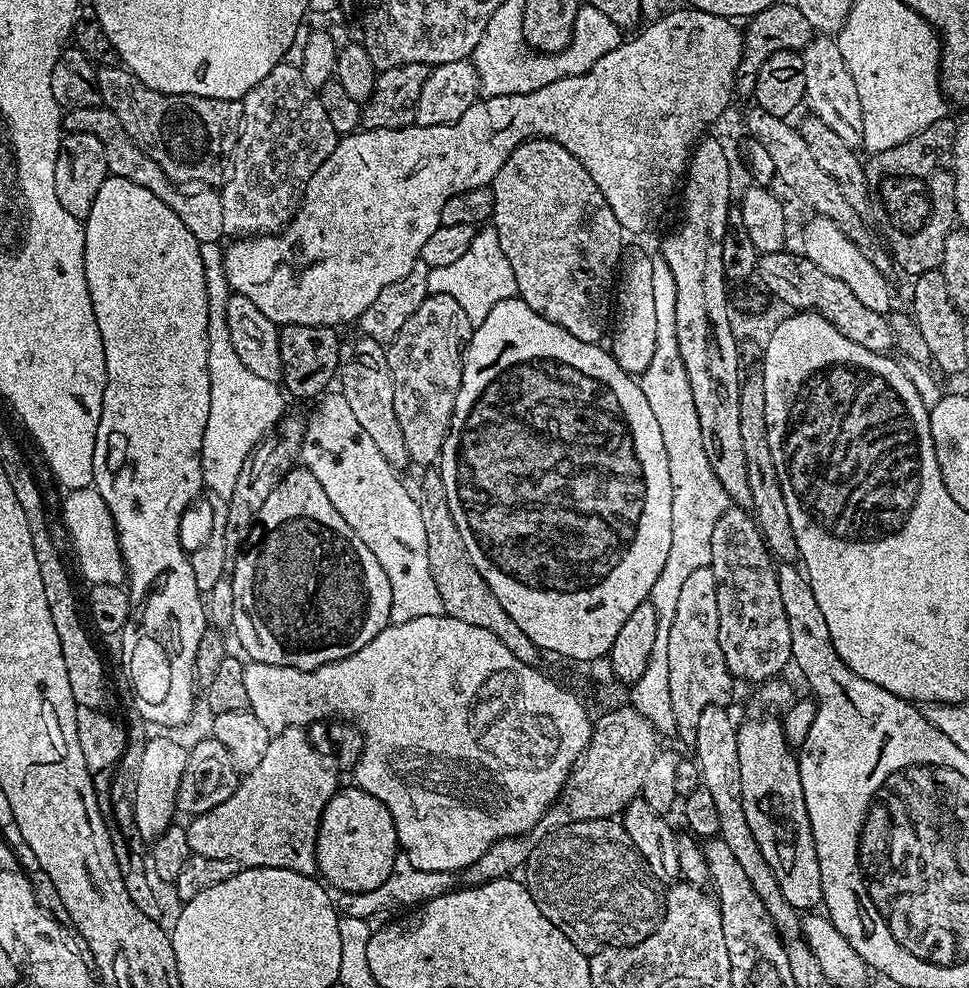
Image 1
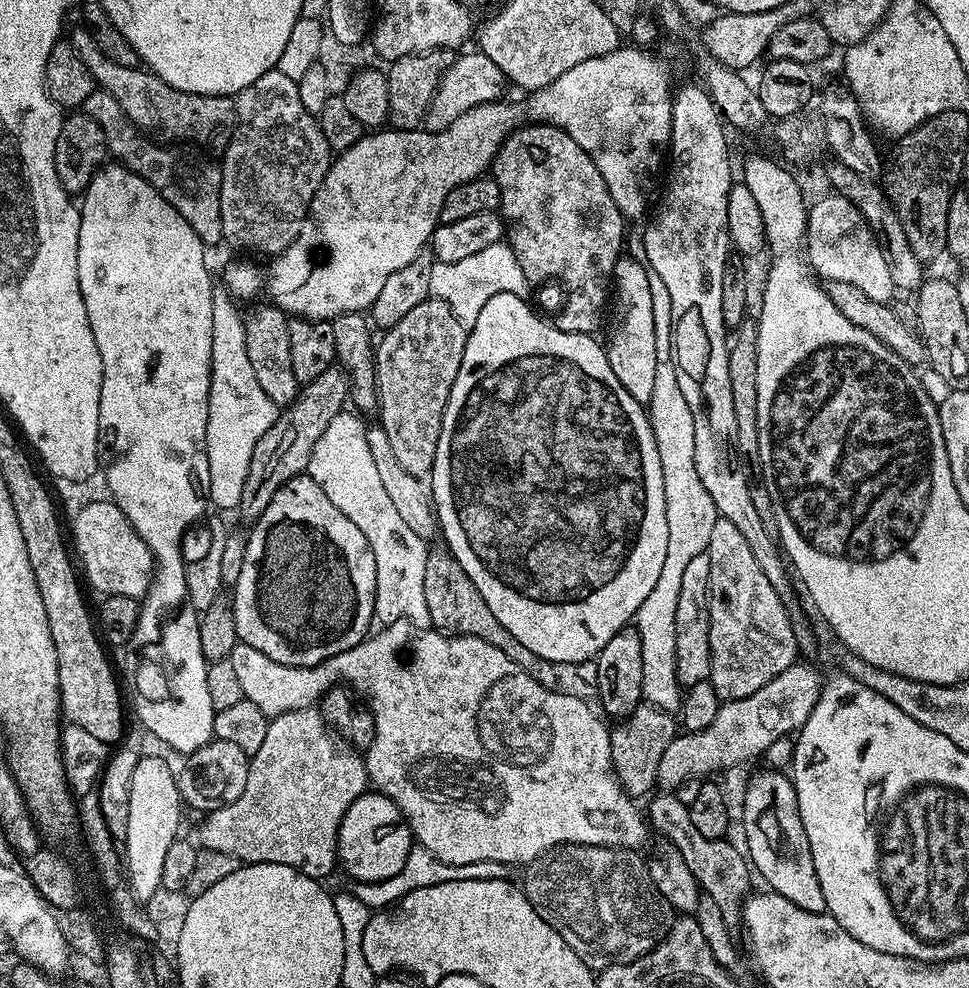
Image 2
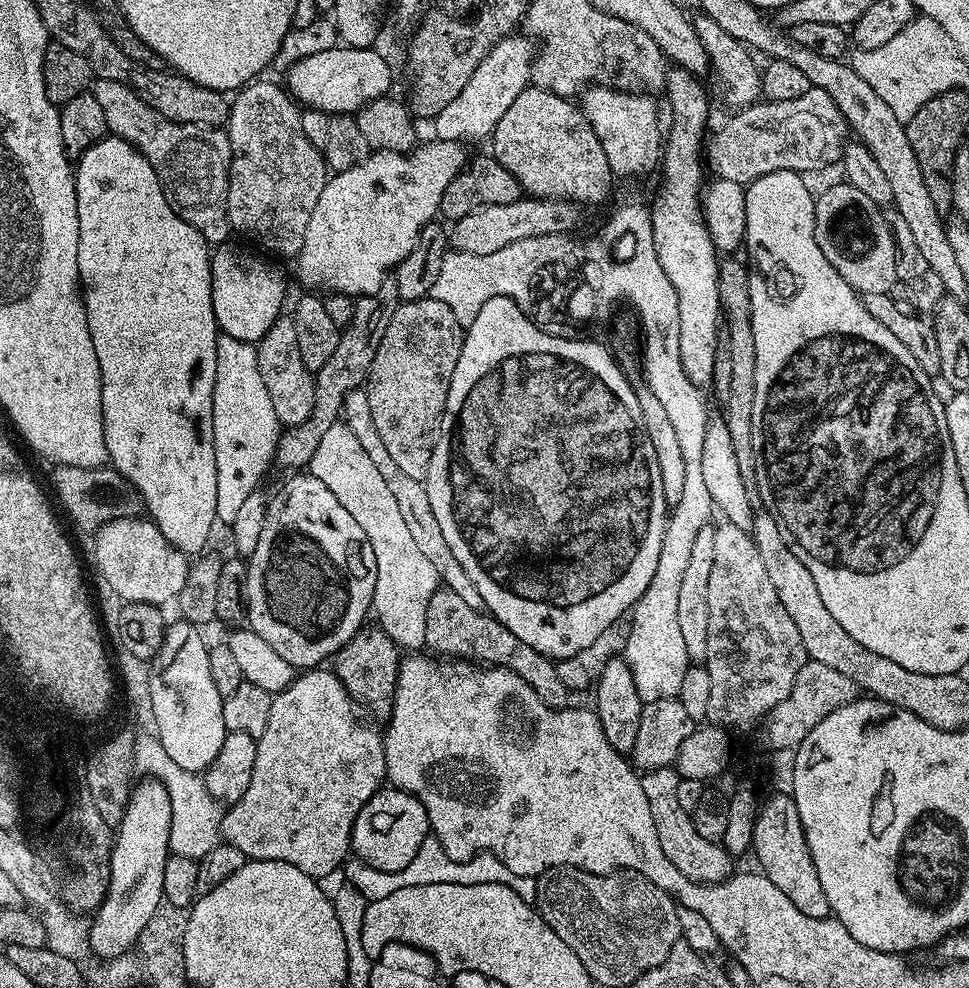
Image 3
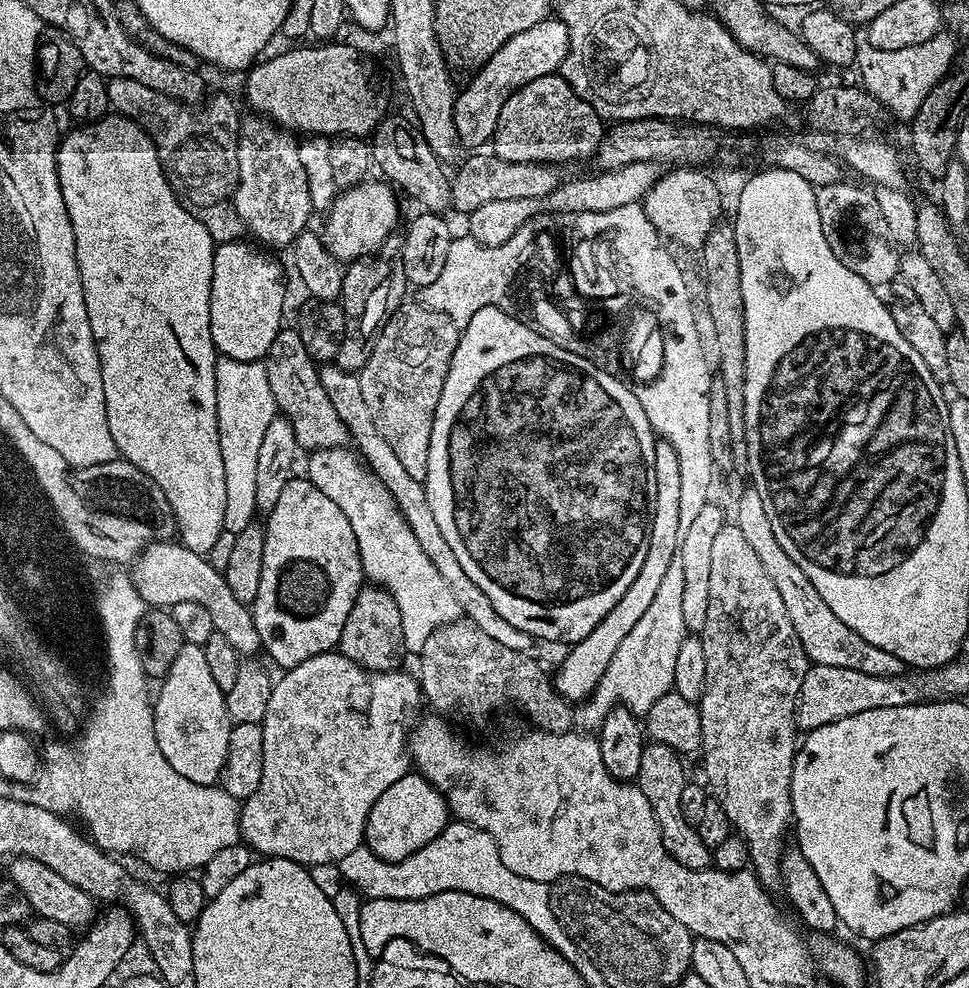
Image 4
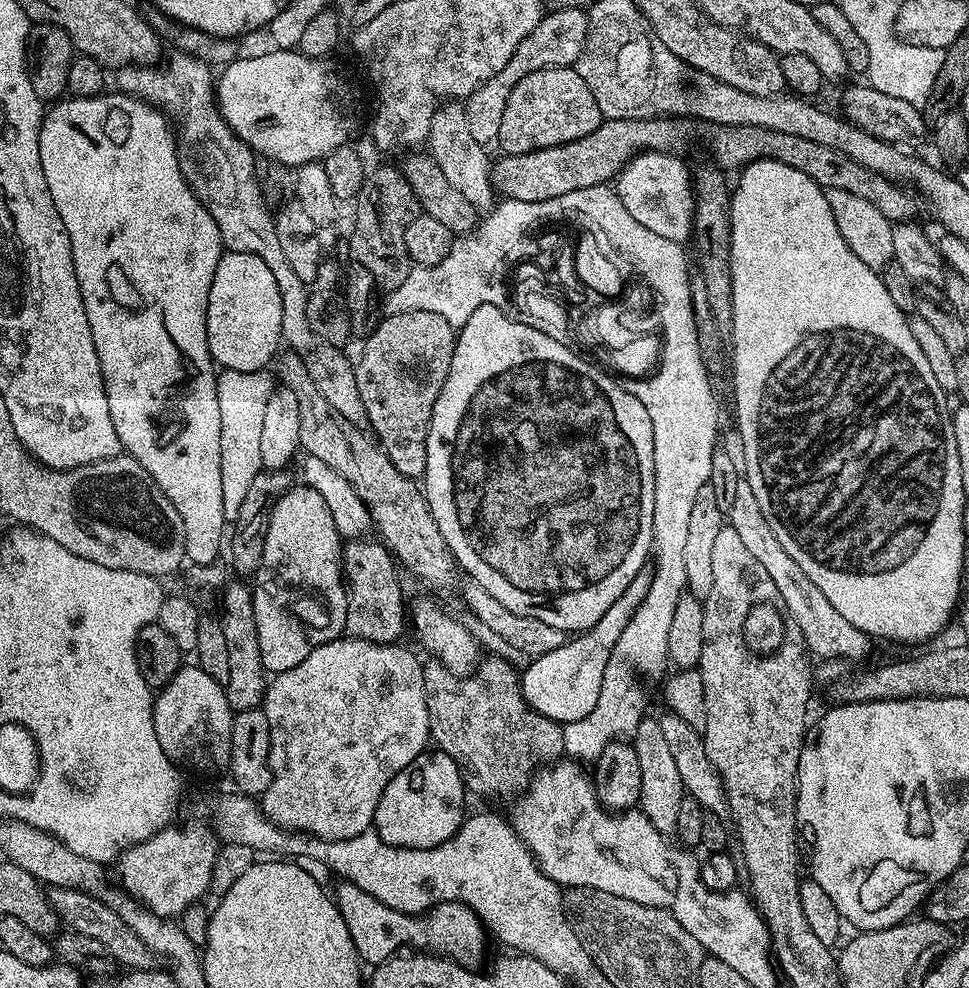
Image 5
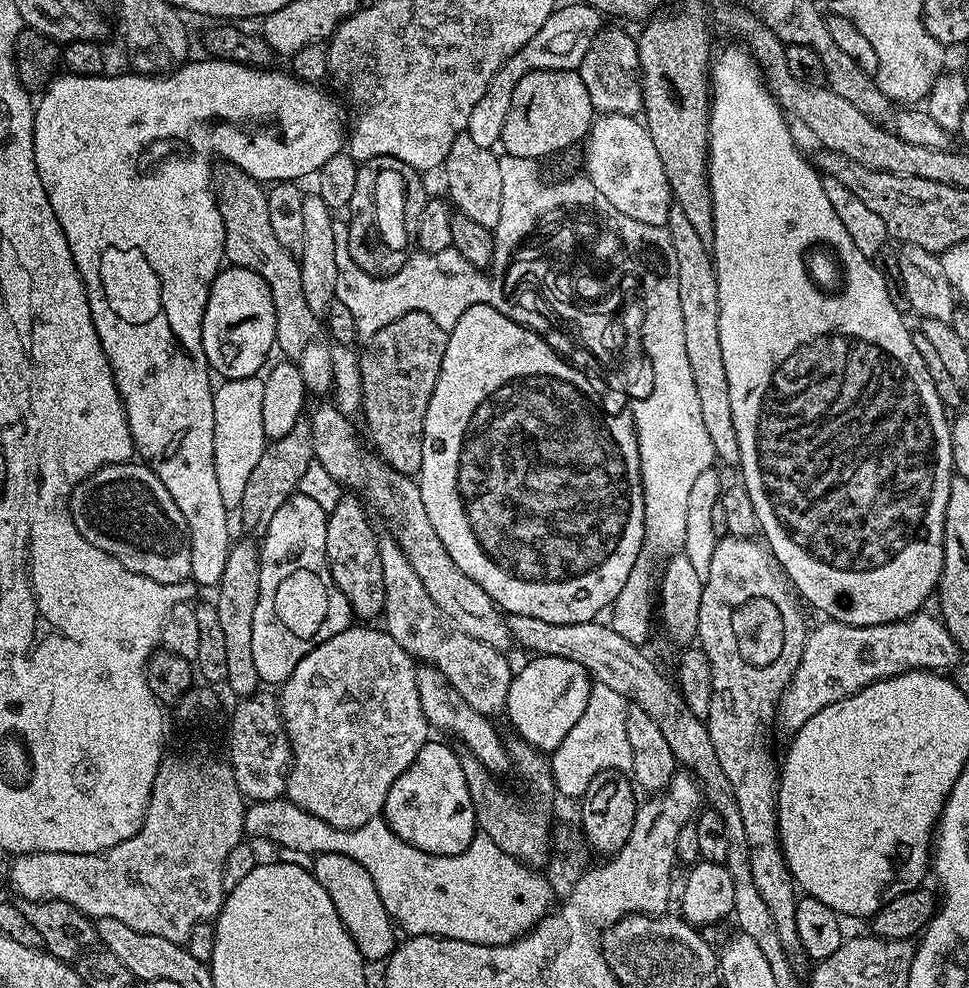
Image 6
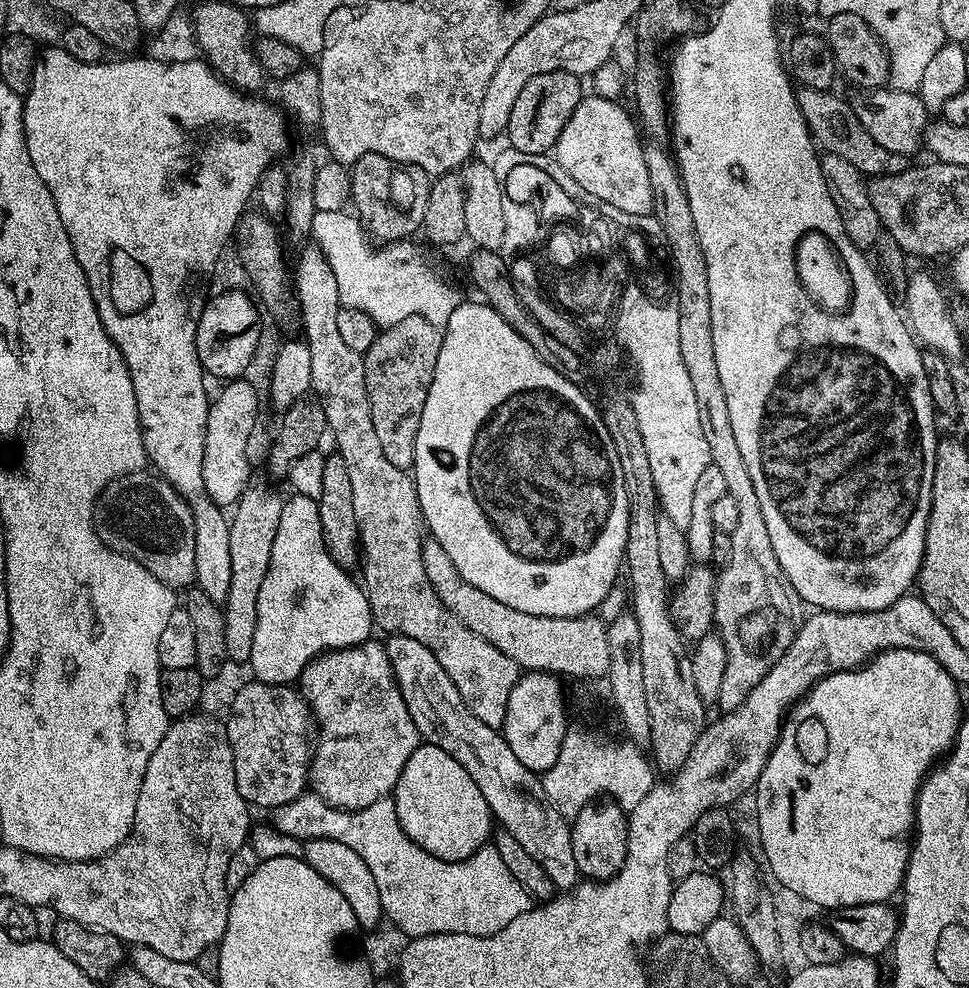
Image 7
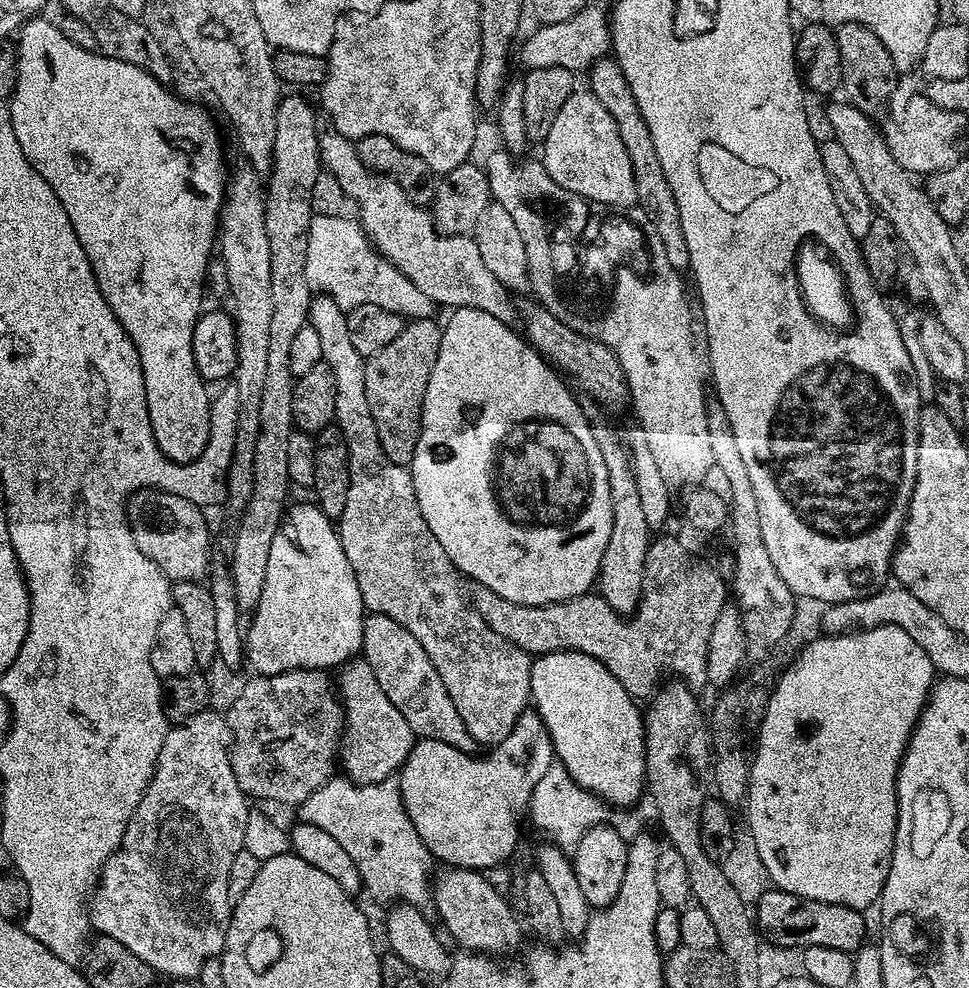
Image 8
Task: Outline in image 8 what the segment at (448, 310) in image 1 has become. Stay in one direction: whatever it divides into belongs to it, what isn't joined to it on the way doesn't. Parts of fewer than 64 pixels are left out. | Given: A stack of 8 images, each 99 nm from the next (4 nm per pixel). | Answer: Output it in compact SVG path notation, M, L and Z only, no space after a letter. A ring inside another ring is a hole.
M432 318L408 320L394 342L364 361L366 402L370 402L370 414L374 414L374 426L378 426L382 450L386 450L386 458L395 464L411 465L418 446L426 386L430 374L434 374L434 362L438 362L442 342L441 325L434 321Z

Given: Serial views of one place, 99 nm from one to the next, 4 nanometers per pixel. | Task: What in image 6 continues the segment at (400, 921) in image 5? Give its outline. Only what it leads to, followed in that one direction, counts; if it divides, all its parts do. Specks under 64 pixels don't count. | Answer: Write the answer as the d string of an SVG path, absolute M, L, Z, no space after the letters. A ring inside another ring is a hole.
M322 854L315 857L311 874L318 886L330 894L330 902L334 902L338 918L342 918L350 938L354 938L354 946L358 946L365 961L387 961L398 943L398 932L386 906L382 906L378 890L374 888L374 878L370 878L370 874L366 874L365 868L358 866L358 862L346 858L346 854Z

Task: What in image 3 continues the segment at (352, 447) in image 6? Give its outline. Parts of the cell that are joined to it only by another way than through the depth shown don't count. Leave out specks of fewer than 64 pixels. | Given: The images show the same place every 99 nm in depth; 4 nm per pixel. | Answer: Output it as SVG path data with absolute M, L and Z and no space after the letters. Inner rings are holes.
M282 314L266 330L266 334L256 344L258 370L262 370L262 382L266 382L266 394L274 402L274 414L278 414L281 425L293 428L310 418L314 410L314 374L302 362L302 353L298 350L298 330L294 330L291 315Z

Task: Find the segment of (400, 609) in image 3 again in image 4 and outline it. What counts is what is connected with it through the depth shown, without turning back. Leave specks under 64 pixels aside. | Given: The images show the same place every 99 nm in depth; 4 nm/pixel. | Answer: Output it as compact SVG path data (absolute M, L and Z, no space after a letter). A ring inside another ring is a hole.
M351 447L318 448L308 460L307 479L312 481L330 502L338 505L338 510L350 518L350 526L360 547L360 561L364 575L373 585L384 588L398 602L398 614L402 616L402 638L404 651L419 654L426 646L426 638L434 634L436 628L461 619L462 611L458 598L450 586L438 574L434 562L426 558L418 538L404 521L404 515L396 509L392 495L384 489L384 483L372 475L363 459Z

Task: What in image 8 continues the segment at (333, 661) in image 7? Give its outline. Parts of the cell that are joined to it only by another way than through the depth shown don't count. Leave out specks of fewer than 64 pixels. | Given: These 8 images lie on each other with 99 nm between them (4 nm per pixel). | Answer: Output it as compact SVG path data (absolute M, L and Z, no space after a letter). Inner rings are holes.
M353 658L339 669L338 695L344 705L344 730L342 743L338 753L339 767L344 767L343 775L355 784L381 784L382 781L395 777L400 767L406 762L414 743L410 730L410 722L402 718L402 714L395 708L394 702L386 698L382 686L378 686L378 678L374 678L374 670L363 658Z

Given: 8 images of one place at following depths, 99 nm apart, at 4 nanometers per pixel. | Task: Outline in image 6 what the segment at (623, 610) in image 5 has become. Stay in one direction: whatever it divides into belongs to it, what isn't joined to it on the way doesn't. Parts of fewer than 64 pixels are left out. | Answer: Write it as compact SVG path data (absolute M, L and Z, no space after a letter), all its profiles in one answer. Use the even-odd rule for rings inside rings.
M533 655L531 659L521 672L519 669L513 675L510 682L509 697L520 696L520 704L513 703L510 712L528 719L523 739L533 748L551 754L556 751L562 738L570 734L574 722L582 718L582 710L586 710L594 680L587 669L568 658Z

